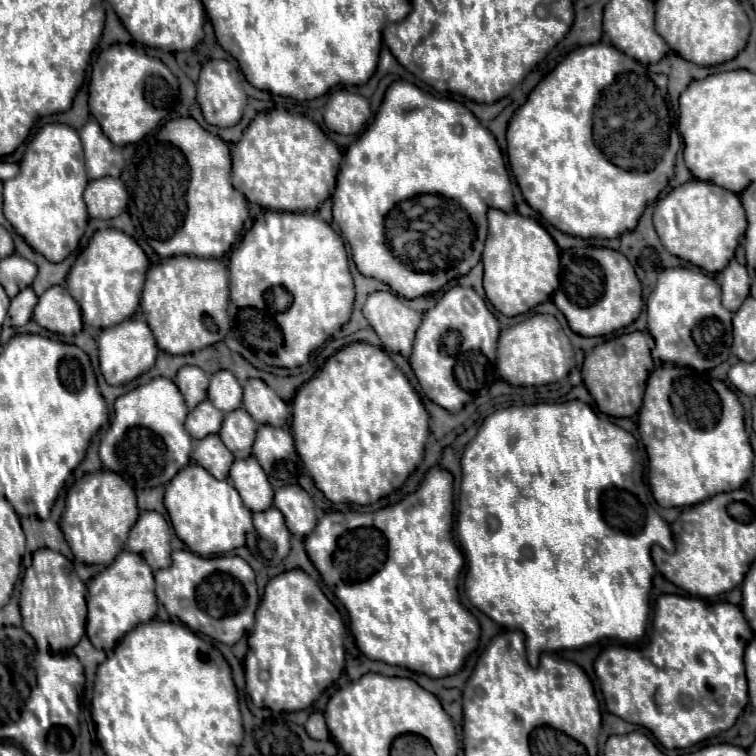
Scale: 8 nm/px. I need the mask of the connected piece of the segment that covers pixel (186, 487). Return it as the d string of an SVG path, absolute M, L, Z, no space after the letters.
M198 464L182 468L168 484L164 504L176 536L196 554L210 556L230 552L246 544L246 534L252 532L252 512L244 506L240 494L228 480L216 480Z

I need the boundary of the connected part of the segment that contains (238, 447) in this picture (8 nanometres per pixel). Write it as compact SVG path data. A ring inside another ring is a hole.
M236 408L236 412L228 412L224 416L220 438L234 454L234 458L248 458L252 454L252 442L256 438L256 422L252 416L248 416L248 412L244 412L244 408Z

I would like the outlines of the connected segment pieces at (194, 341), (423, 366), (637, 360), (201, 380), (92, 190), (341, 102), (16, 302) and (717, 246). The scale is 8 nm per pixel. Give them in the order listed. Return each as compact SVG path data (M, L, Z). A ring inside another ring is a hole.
M170 256L152 266L146 274L142 288L140 310L146 316L148 326L152 328L158 348L168 354L192 354L210 344L224 340L230 330L228 320L228 268L222 260L198 258L198 256Z
M452 286L450 290L446 290L446 294L438 300L438 304L434 308L430 308L428 312L424 312L422 324L416 332L414 352L410 356L410 366L418 378L424 394L438 406L442 406L450 412L458 412L466 402L472 400L472 396L468 392L464 392L454 380L452 368L456 364L456 354L460 350L480 350L486 358L490 358L494 362L498 334L500 334L498 320L494 318L494 314L488 310L484 298L478 296L474 288Z
M644 330L644 332L630 332L630 334L616 336L604 344L598 344L592 352L586 354L582 366L582 378L585 388L590 390L595 401L595 405L592 405L595 412L614 418L636 418L642 406L648 372L654 368L650 356L652 348L654 348L654 340Z
M182 366L178 370L178 376L176 376L176 386L180 388L184 400L186 400L186 406L192 410L196 408L196 404L204 402L206 400L206 390L208 390L208 376L202 368L198 366Z
M104 176L100 180L90 180L84 192L90 218L114 218L128 204L128 192L120 178Z
M348 90L332 92L324 108L326 126L338 134L358 134L370 116L368 100Z
M24 288L18 292L18 296L12 298L8 316L12 322L6 322L8 326L24 326L32 318L32 310L36 306L38 296L32 292L32 288Z
M692 178L656 202L654 228L670 254L706 272L720 272L734 258L736 246L746 232L746 220L738 194L712 182Z

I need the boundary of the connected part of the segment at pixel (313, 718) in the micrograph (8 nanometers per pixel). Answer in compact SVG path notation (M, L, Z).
M312 712L308 722L306 722L306 732L310 734L310 738L314 740L328 740L330 738L330 732L326 728L326 722L324 722L324 714L322 712Z

